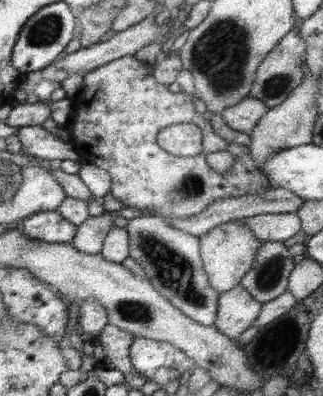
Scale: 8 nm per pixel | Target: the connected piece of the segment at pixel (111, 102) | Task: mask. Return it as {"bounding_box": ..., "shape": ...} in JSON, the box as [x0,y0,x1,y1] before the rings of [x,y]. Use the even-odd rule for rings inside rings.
{"bounding_box":[67,56,270,218],"shape":[[[123,56],[121,58],[115,58],[111,62],[107,62],[89,72],[86,72],[83,75],[83,82],[81,82],[82,86],[77,92],[76,96],[71,99],[73,103],[73,115],[71,116],[70,120],[68,121],[67,128],[69,130],[69,142],[71,145],[75,147],[75,151],[79,153],[82,162],[89,163],[92,165],[97,166],[101,170],[107,172],[108,176],[110,177],[110,191],[109,194],[116,198],[117,200],[121,201],[121,204],[125,207],[139,209],[141,212],[147,212],[149,215],[157,216],[157,217],[175,217],[175,218],[187,218],[191,217],[191,215],[199,214],[199,211],[202,211],[207,205],[210,205],[215,201],[215,199],[219,198],[227,198],[227,197],[236,197],[239,195],[246,195],[246,194],[255,194],[263,193],[263,191],[267,191],[270,188],[270,180],[263,176],[261,172],[259,172],[258,168],[253,164],[251,160],[251,156],[248,156],[247,148],[243,145],[238,145],[235,143],[230,143],[223,140],[221,137],[217,136],[213,132],[213,127],[211,127],[210,122],[207,119],[204,119],[201,116],[201,108],[199,104],[196,102],[194,95],[178,92],[173,93],[167,89],[167,85],[161,84],[157,82],[152,75],[152,66],[150,64],[146,64],[145,62],[138,61],[135,59],[134,56]],[[171,123],[193,123],[199,130],[201,130],[202,134],[202,149],[200,153],[197,153],[195,156],[192,157],[178,157],[170,155],[166,153],[164,150],[159,148],[159,145],[156,143],[156,136],[161,128],[170,125]],[[218,150],[226,150],[229,154],[233,154],[235,159],[233,159],[233,163],[223,172],[217,173],[213,171],[207,162],[205,161],[205,154],[209,154],[209,152],[217,152]]]}

